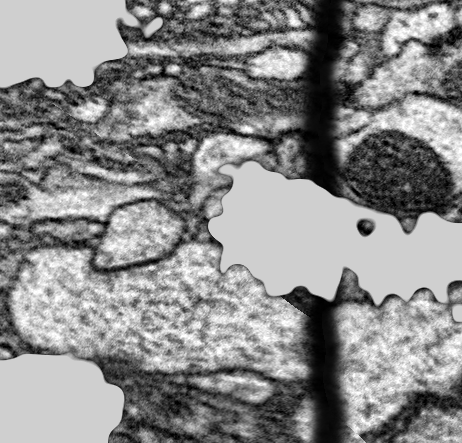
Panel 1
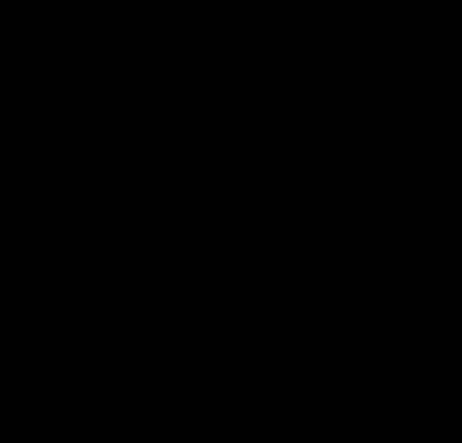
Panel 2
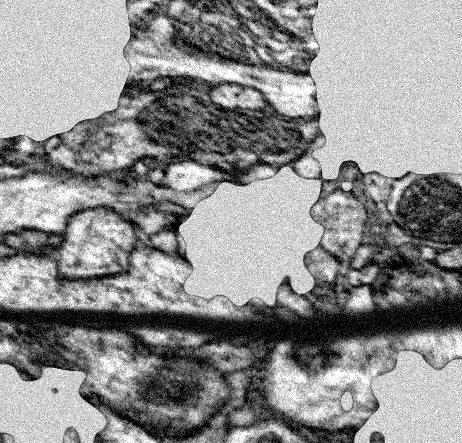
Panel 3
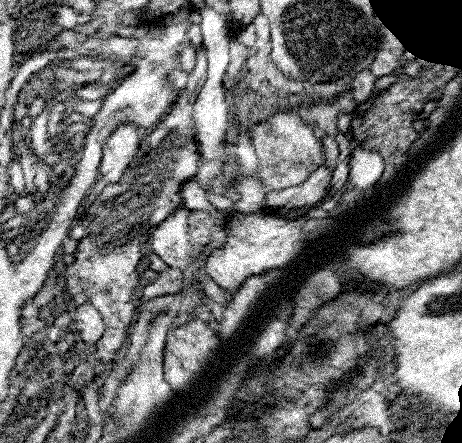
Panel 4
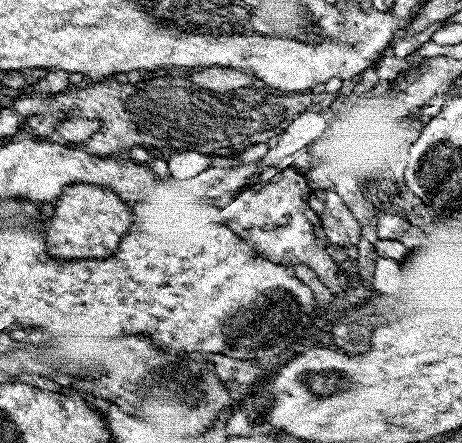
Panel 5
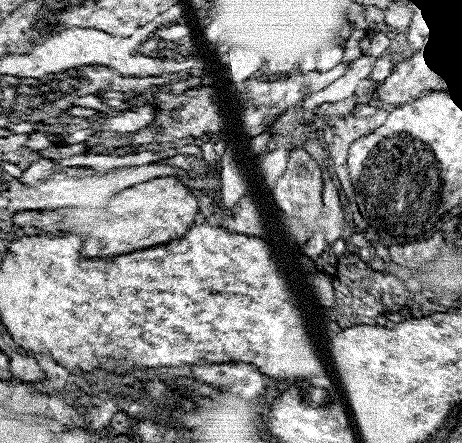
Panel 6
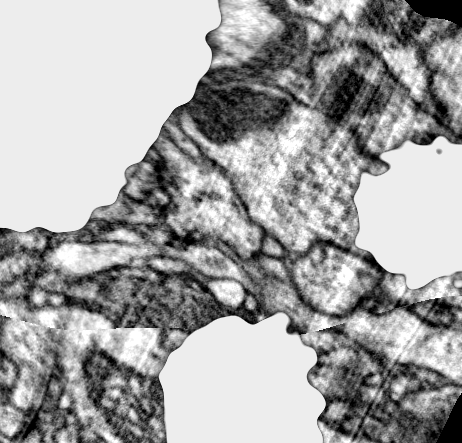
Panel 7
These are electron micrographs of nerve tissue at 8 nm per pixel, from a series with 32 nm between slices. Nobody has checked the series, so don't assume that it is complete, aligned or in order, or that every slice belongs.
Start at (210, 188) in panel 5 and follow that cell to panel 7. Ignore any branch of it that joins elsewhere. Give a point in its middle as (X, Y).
(212, 261)

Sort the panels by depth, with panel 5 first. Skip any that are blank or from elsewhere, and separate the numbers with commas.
5, 7, 3, 4, 1, 6

